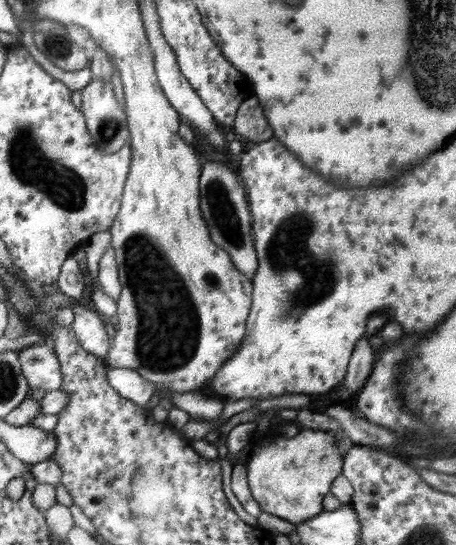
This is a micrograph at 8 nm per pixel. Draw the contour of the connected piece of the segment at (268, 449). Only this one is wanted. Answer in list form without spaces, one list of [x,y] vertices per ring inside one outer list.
[[[300,427],[296,437],[284,440],[286,446],[280,446],[280,452],[272,454],[272,434],[262,436],[257,443],[259,447],[246,461],[246,475],[252,498],[260,505],[260,508],[272,516],[278,516],[286,522],[300,524],[323,511],[322,501],[326,494],[330,493],[330,487],[336,477],[342,475],[342,461],[340,450],[336,446],[336,440],[328,432],[305,429]]]

